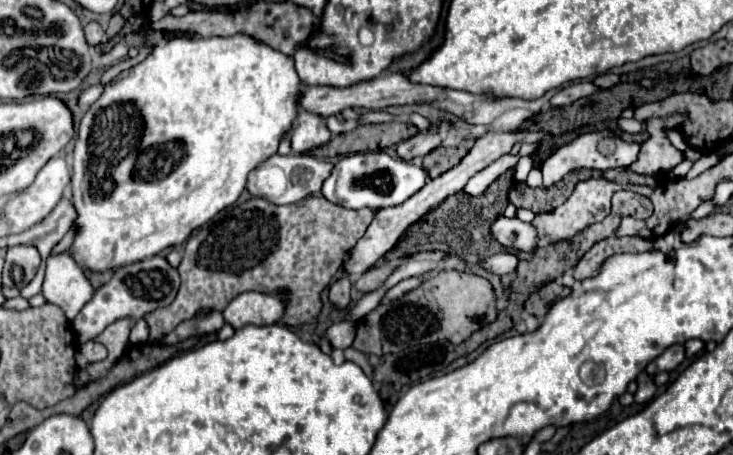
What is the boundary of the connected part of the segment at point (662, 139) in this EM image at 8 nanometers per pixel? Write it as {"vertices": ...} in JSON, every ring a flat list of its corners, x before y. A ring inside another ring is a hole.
{"vertices":[[672,114,670,118,660,118,660,120,654,118,646,122,650,138,642,144,638,162,634,162,634,166,630,168,636,174,648,174,648,176,656,176,656,174,674,170,682,162,684,154,670,144,670,140,664,136,664,128,678,128,684,120,686,116]]}

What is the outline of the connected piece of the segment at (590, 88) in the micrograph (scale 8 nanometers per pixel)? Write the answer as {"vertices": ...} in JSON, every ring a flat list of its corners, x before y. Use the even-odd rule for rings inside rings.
{"vertices":[[584,80,584,82,578,82,578,84,570,84,570,86,566,86,566,88,560,88,554,96,552,96,552,106,568,106,568,104,572,104,574,100,578,100,578,98,584,98,584,96,592,96,592,94,596,94,596,92,600,92,600,88,594,84,594,82,588,82,588,80]]}

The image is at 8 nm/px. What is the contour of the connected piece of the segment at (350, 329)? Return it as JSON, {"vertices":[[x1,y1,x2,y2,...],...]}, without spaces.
{"vertices":[[338,322,338,324,332,324,328,328,328,340,332,344,332,348,350,348,352,342,354,342,354,336,356,336,356,322]]}

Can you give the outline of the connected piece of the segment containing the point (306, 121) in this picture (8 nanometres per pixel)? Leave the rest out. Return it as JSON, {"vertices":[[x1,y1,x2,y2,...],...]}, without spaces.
{"vertices":[[306,112,298,114,298,120,296,120,294,132,292,132,294,152,306,152,328,140,330,140,330,132,324,124,324,116,306,114]]}

